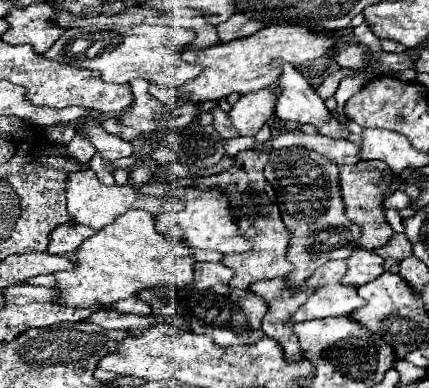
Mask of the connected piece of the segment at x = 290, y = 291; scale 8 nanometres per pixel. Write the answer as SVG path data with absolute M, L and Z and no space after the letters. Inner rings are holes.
M286 278L260 280L250 286L268 302L268 313L262 321L264 334L276 340L284 349L286 361L291 361L301 352L298 338L292 331L292 312L296 312L312 290L298 290L298 286L286 286Z

